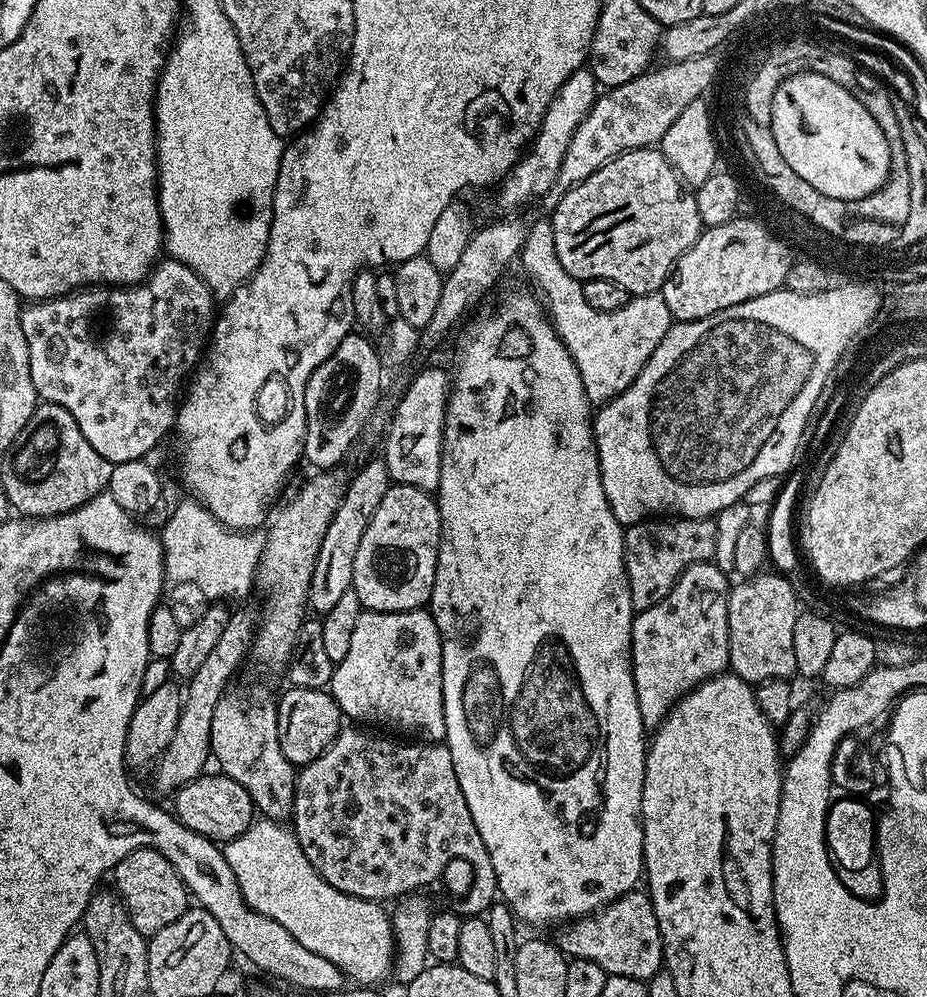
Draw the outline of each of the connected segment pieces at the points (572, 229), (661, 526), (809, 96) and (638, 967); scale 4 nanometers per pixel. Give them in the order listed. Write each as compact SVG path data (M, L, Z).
M656 146L630 149L621 153L620 156L609 160L596 173L590 174L585 181L582 181L568 191L555 212L551 213L550 219L554 226L554 250L558 250L558 262L562 262L562 266L569 274L581 282L593 280L594 278L610 278L610 282L618 282L618 286L622 286L632 296L650 296L659 293L669 276L672 275L672 270L676 267L676 261L679 260L680 255L691 244L696 242L702 231L695 195L691 191L686 190L680 177L677 176L670 166L668 159L664 157L663 152Z
M645 518L639 524L627 525L624 529L624 569L628 575L630 598L636 612L654 606L678 582L678 578L691 564L703 564L716 555L718 530L715 519L685 520L683 518Z
M796 70L793 76L792 73L785 75L772 99L770 127L772 140L778 142L778 150L782 150L782 158L786 158L790 169L830 199L864 199L888 183L892 152L878 122L870 118L870 110L866 110L866 106L862 106L862 102L858 102L850 90L842 90L838 82L830 82L830 78L822 74Z
M633 890L592 913L573 920L558 939L558 947L565 956L577 960L598 962L609 976L649 981L655 972L665 967L664 943L658 926L656 911L647 891Z

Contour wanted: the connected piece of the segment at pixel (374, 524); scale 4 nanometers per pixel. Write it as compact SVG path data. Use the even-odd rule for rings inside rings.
M393 483L386 490L362 542L358 554L354 554L354 578L352 591L358 594L361 609L369 612L415 612L431 601L436 563L440 553L440 511L429 493L418 490L418 486Z

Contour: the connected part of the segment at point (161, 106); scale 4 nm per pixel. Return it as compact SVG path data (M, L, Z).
M184 16L174 40L174 47L169 51L164 62L164 70L160 81L156 83L156 171L158 173L158 195L160 198L160 217L164 223L164 248L171 259L182 262L194 274L206 282L213 297L227 298L240 285L245 284L258 270L264 261L266 246L270 238L272 225L272 203L274 190L278 182L278 170L282 162L285 141L270 126L270 118L254 90L254 78L250 74L250 66L246 66L246 58L242 54L242 46L238 46L238 34L234 34L234 26L230 26L230 18L223 16Z

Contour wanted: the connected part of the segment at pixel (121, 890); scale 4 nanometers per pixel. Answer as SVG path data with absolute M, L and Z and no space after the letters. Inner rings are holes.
M139 848L126 854L126 858L116 864L115 876L114 888L126 906L130 922L134 922L134 930L138 930L146 938L158 934L158 930L166 930L170 922L182 918L184 911L190 907L190 893L184 887L182 878L158 850Z

